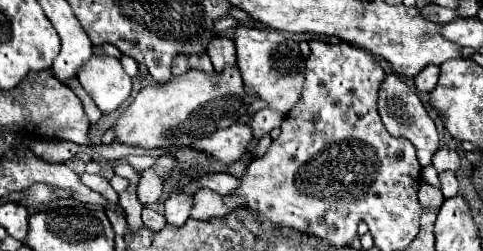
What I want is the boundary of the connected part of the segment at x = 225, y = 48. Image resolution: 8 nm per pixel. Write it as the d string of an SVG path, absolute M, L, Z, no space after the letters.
M218 37L208 45L208 57L216 69L216 73L224 71L226 65L236 65L236 49L234 41L226 37Z

